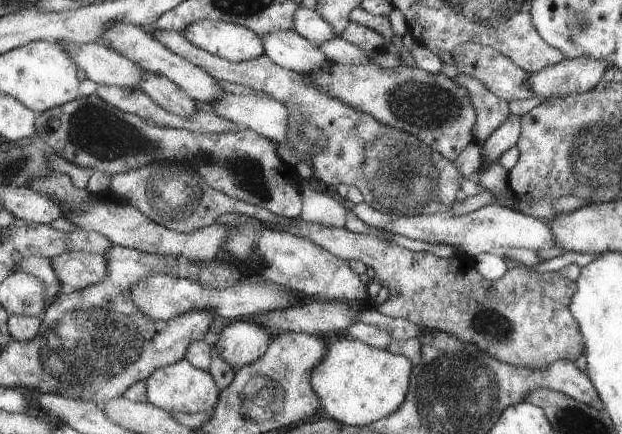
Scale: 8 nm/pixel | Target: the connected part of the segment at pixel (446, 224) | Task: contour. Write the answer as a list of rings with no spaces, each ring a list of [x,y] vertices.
[[[496,199],[461,216],[453,214],[451,209],[433,214],[397,216],[375,210],[364,201],[357,204],[347,204],[346,206],[349,205],[351,213],[367,226],[372,226],[377,230],[384,229],[394,233],[394,235],[404,235],[408,239],[455,246],[468,256],[499,252],[510,247],[524,247],[524,249],[536,251],[537,249],[547,249],[555,245],[548,221],[512,210],[511,207],[497,202]]]

